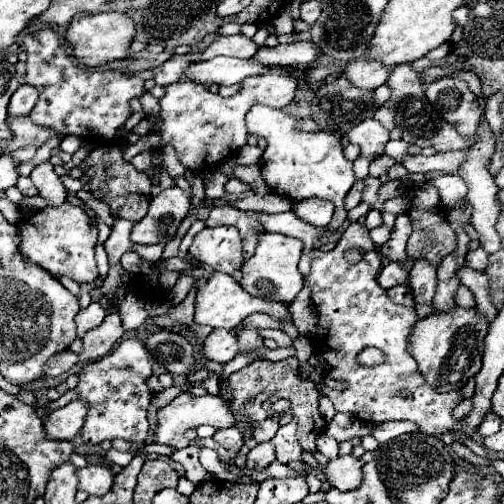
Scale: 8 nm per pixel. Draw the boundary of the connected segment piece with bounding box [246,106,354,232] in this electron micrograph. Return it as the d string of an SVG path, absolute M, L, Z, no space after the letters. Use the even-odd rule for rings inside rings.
M254 106L246 114L246 128L248 134L260 136L268 140L268 146L260 158L260 170L264 176L266 186L284 198L292 200L302 200L302 198L326 198L334 202L334 222L328 224L326 230L336 232L344 220L346 220L346 210L344 210L344 196L354 184L354 172L352 172L352 162L348 162L342 154L342 144L340 140L330 134L330 132L300 132L294 128L296 118L286 114L284 110L268 108L268 106Z

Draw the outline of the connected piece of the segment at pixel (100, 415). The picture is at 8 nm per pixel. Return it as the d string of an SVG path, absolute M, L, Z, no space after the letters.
M126 338L114 352L108 356L84 364L78 374L76 396L78 400L88 404L86 422L80 430L80 438L84 444L102 444L104 440L112 442L116 438L142 444L148 434L146 412L150 406L152 392L146 386L146 378L152 374L150 352L138 340Z

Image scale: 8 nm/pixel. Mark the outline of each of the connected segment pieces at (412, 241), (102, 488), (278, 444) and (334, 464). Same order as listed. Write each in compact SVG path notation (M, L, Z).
M414 210L408 216L414 222L414 234L408 238L406 252L410 258L428 260L438 268L438 262L456 248L456 234L448 226L444 212Z
M86 466L78 468L78 486L80 490L92 496L104 496L114 484L114 474L104 466Z
M288 422L284 426L280 426L280 430L276 432L276 436L272 438L274 450L276 450L276 460L280 464L290 464L294 460L300 460L302 448L296 440L296 422Z
M338 456L324 464L326 478L336 490L356 490L362 482L362 460L354 456Z

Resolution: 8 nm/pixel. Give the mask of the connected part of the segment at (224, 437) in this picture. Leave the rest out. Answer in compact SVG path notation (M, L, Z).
M238 428L218 430L216 436L214 436L214 440L216 440L222 448L226 448L226 450L230 452L230 458L232 458L232 460L236 458L236 454L238 454L238 450L242 448L242 442L244 442L244 438L242 438L242 434L240 434Z

